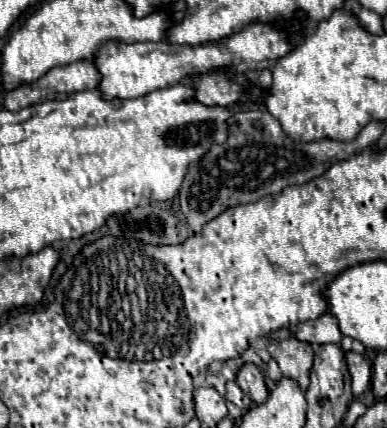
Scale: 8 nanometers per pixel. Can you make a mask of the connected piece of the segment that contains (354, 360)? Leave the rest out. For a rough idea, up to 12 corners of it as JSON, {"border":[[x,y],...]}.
{"border":[[347,352],[353,394],[371,386],[371,364],[363,354]]}

